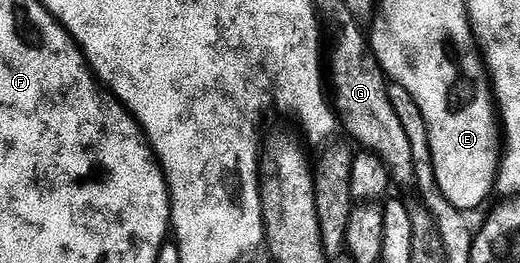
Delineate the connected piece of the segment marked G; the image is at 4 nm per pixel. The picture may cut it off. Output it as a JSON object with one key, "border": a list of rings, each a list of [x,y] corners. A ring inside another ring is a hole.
{"border":[[[348,20],[340,30],[340,39],[336,42],[336,51],[330,62],[330,84],[336,88],[334,108],[339,121],[348,129],[348,134],[356,142],[361,142],[365,151],[371,152],[384,163],[391,181],[411,183],[415,179],[414,152],[410,152],[410,140],[402,128],[402,120],[394,112],[394,104],[390,104],[388,87],[390,79],[384,73],[383,66],[376,59],[369,39]]]}

